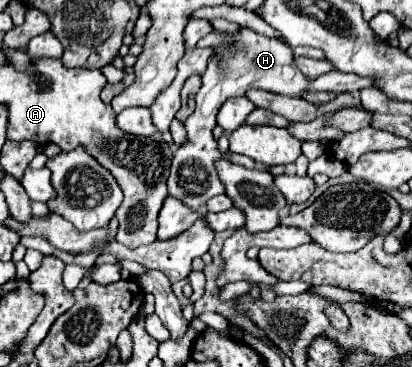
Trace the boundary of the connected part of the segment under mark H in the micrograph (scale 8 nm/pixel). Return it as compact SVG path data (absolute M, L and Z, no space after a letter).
M240 27L238 33L222 33L224 37L232 37L228 43L220 39L212 39L212 43L198 43L198 47L212 47L214 55L208 59L208 69L202 75L202 87L196 93L196 109L184 121L188 139L174 151L170 179L168 179L168 193L176 199L190 205L190 195L220 195L224 193L224 185L216 173L214 163L222 159L222 153L216 147L216 139L212 129L216 127L218 109L224 105L226 99L244 95L252 87L260 87L270 93L280 95L296 95L300 97L304 89L314 91L336 91L336 93L356 93L364 87L374 85L374 77L360 77L354 73L340 73L332 71L320 75L316 81L306 81L302 71L292 61L292 49L280 39L268 39L264 35L254 33L248 27Z

